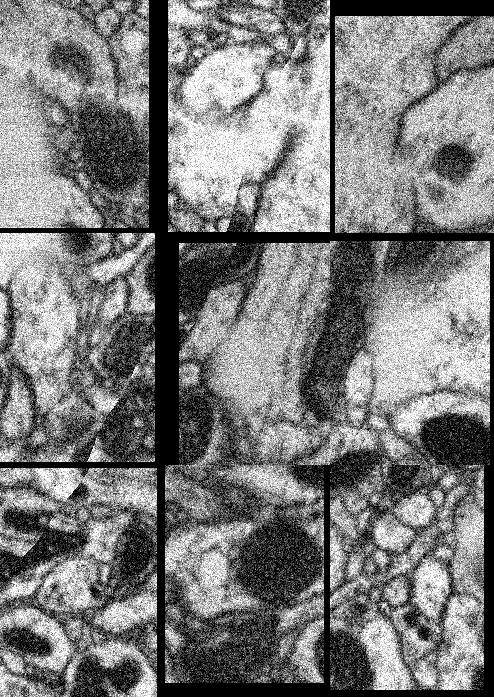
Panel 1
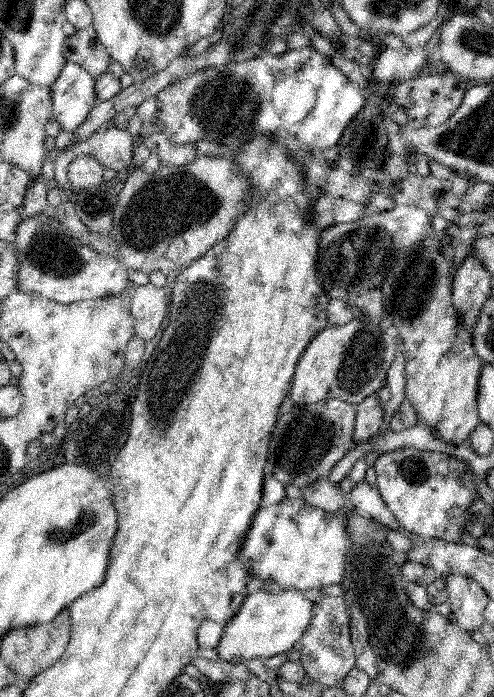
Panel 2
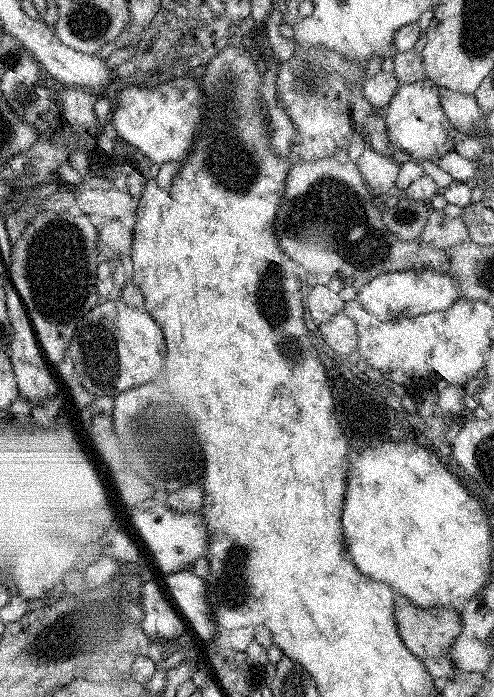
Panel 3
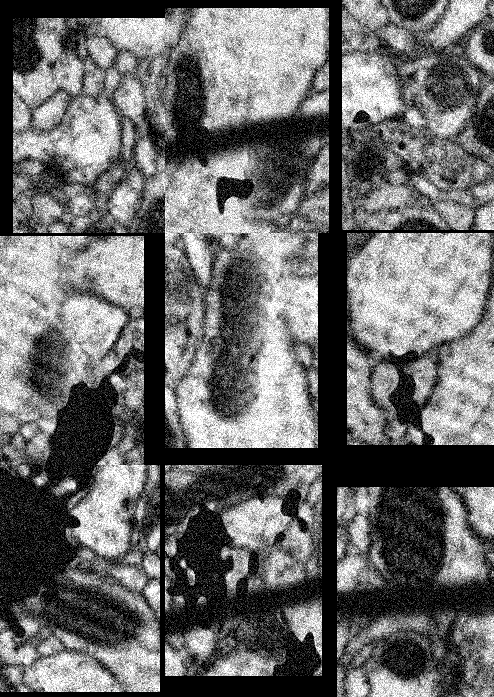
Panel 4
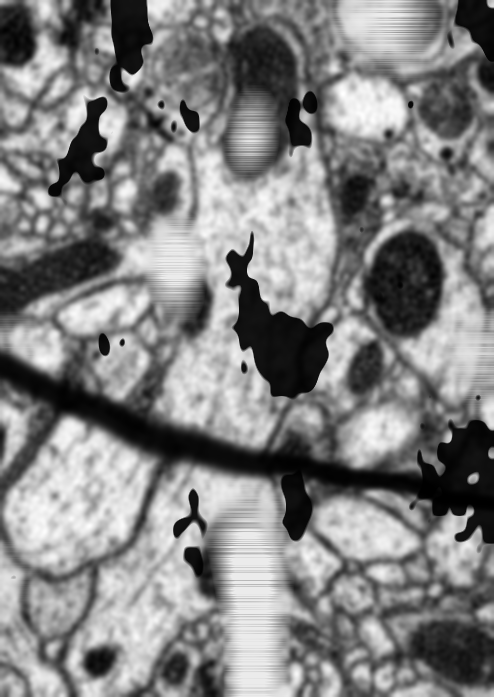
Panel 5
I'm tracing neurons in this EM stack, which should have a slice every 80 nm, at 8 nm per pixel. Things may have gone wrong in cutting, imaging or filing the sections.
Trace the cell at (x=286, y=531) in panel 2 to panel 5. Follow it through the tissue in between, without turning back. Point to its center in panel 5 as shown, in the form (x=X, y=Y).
(x=356, y=528)

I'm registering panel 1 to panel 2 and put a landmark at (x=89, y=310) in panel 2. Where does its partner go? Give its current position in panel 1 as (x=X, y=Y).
(x=420, y=386)

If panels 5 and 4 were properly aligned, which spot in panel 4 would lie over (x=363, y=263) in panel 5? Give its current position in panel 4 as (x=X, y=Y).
(x=365, y=491)

